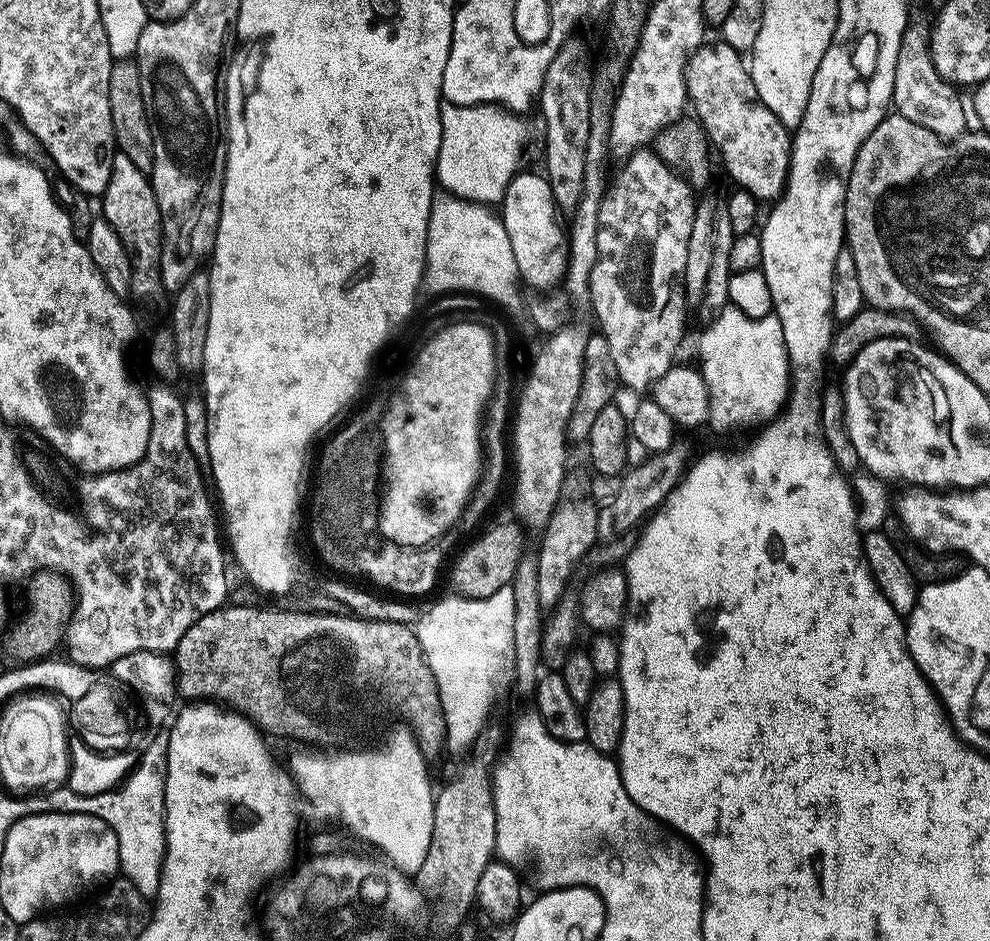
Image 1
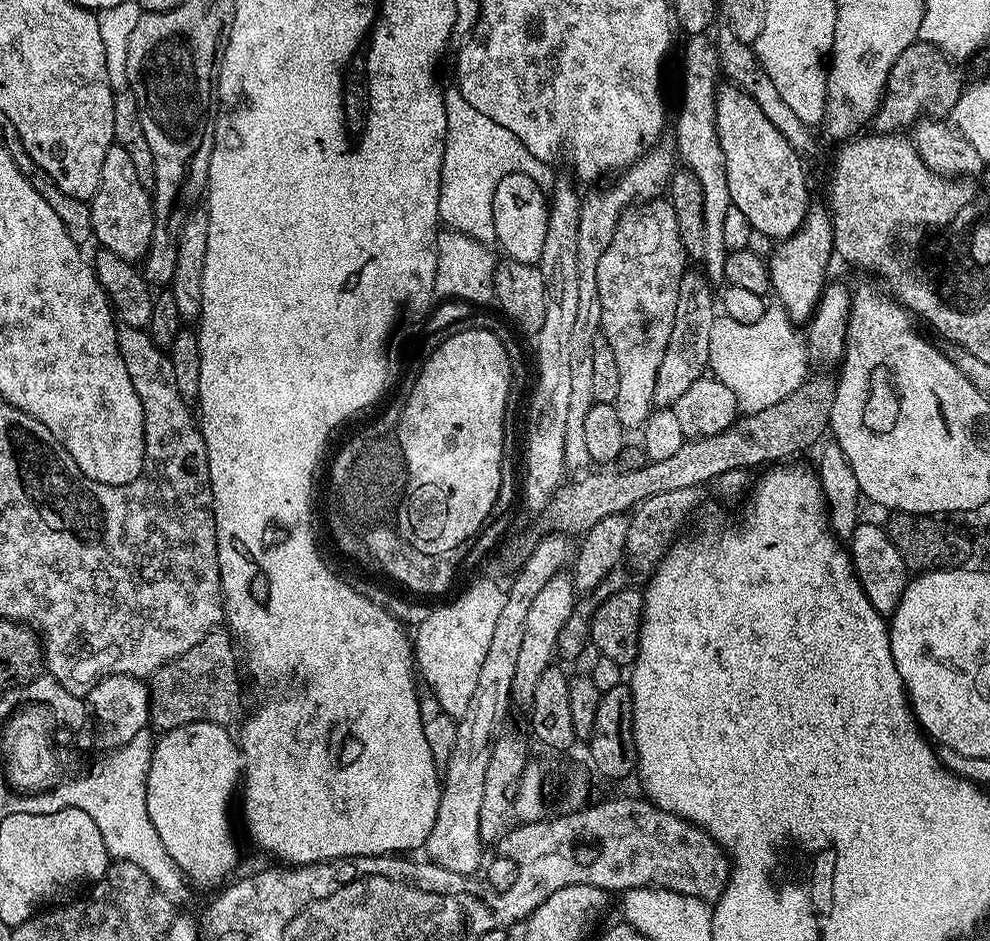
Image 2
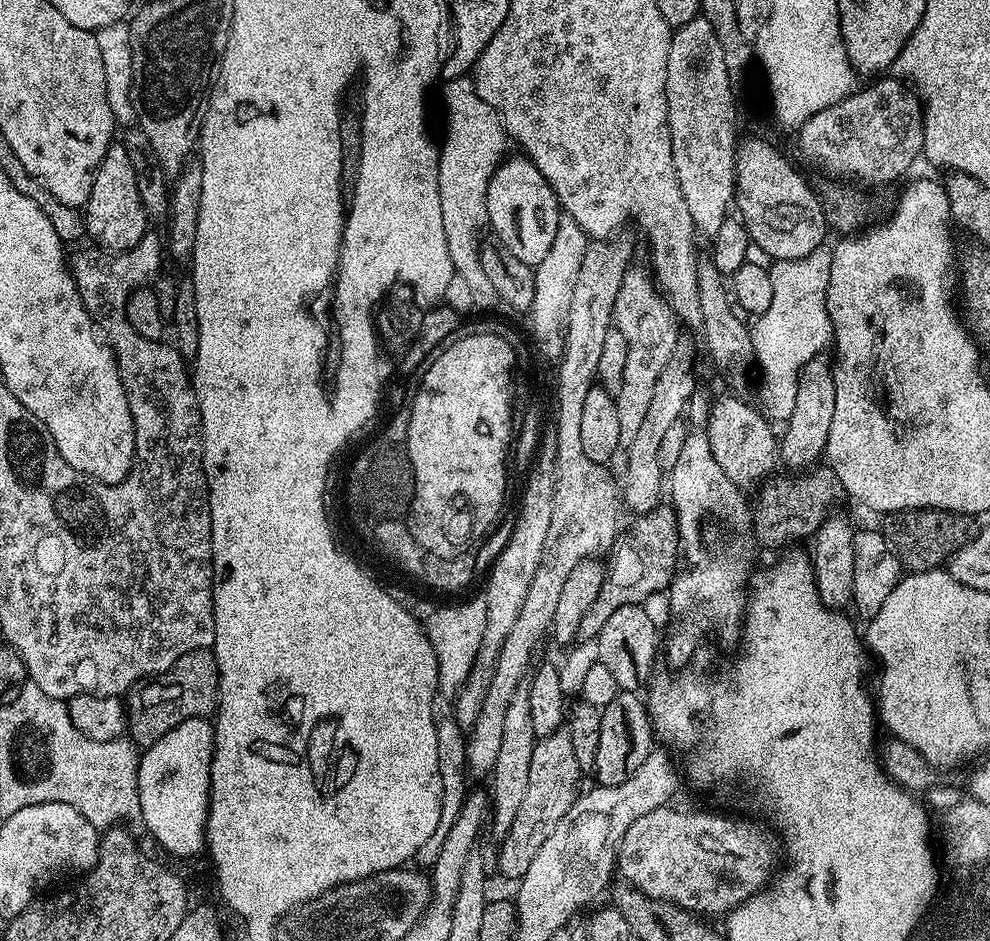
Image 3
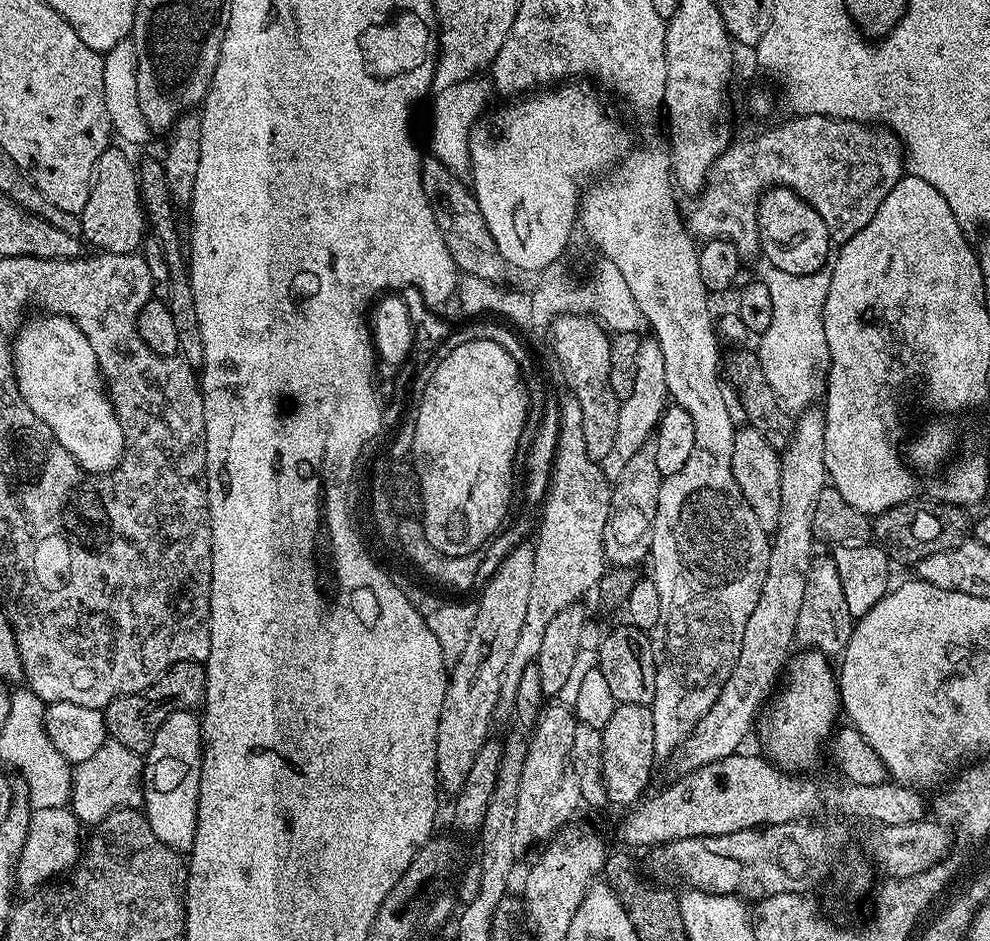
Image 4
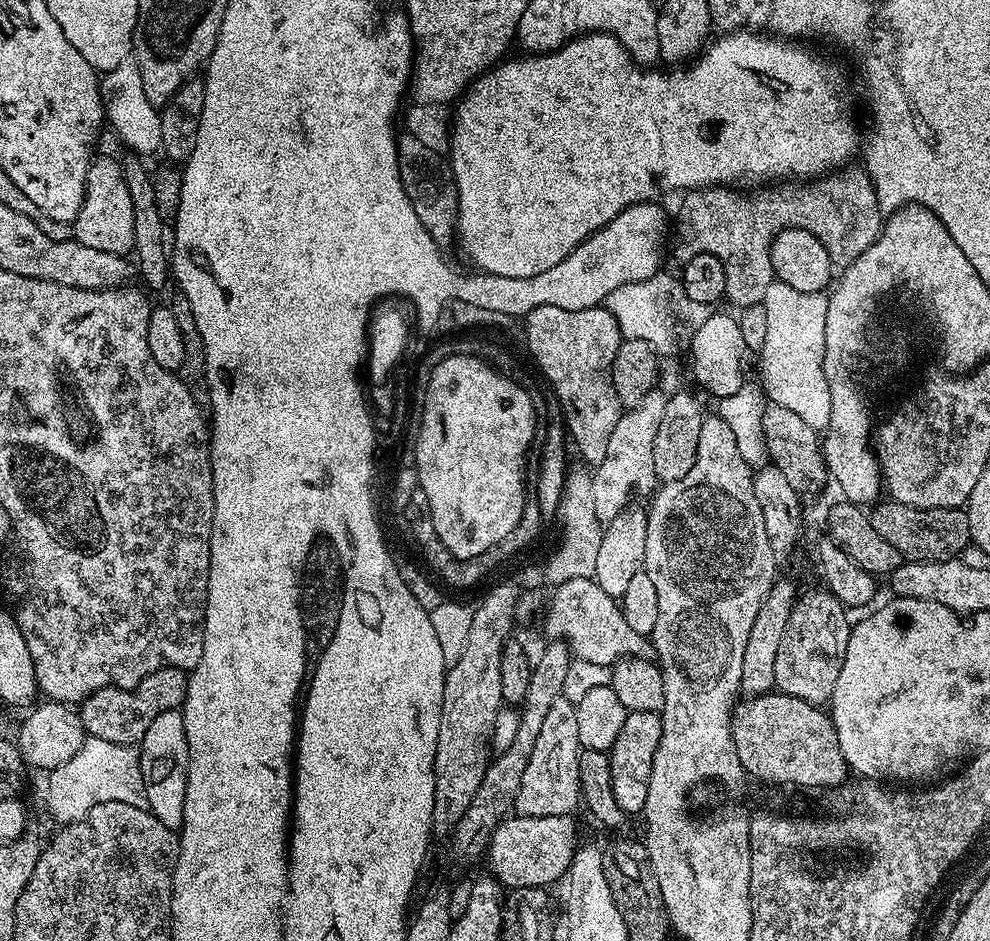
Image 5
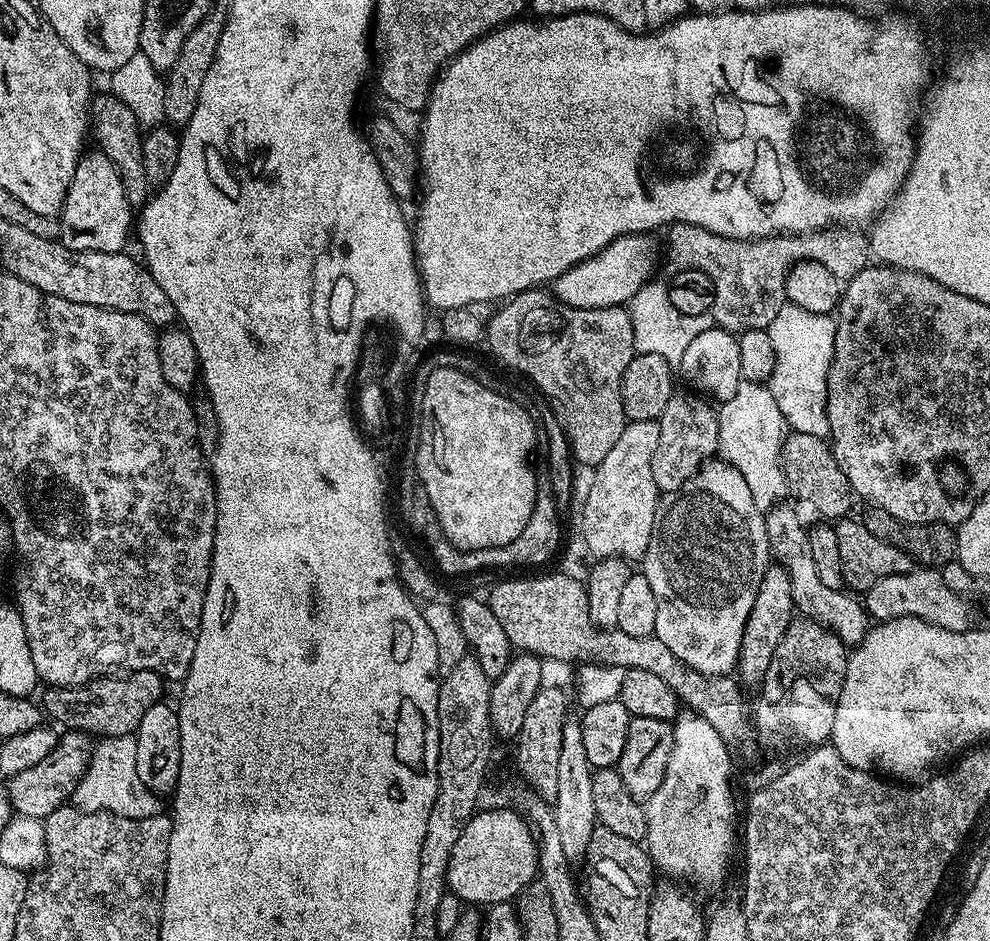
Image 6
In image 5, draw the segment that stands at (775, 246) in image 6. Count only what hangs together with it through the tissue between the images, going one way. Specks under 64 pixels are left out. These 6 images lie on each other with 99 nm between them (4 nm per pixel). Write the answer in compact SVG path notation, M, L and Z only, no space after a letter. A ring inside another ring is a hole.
M834 174L825 178L817 178L811 182L805 183L800 188L784 188L781 192L764 192L761 196L752 196L747 200L744 196L739 196L736 190L729 190L724 186L709 186L699 190L692 190L687 193L688 196L680 204L680 209L674 212L674 240L676 236L676 256L677 261L683 262L694 258L698 254L710 254L714 258L718 258L718 262L722 262L724 273L726 274L726 290L724 295L727 303L736 304L737 309L749 308L755 304L764 303L764 295L766 294L766 286L770 286L773 282L772 274L772 238L777 236L784 228L804 228L808 232L812 232L822 242L822 246L826 246L826 250L830 254L833 265L847 266L853 264L861 254L866 251L869 246L880 237L880 229L882 227L882 213L876 207L876 185L873 184L871 176L861 174L861 176L840 176L844 174Z

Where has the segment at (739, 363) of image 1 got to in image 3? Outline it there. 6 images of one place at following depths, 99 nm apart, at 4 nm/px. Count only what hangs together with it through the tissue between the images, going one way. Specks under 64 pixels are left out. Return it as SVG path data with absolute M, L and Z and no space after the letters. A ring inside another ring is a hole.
M821 246L801 260L778 260L768 268L770 283L774 285L774 302L766 314L755 317L751 325L752 345L756 355L755 367L760 372L760 400L762 412L769 421L786 422L794 411L800 371L816 355L823 353L832 336L831 318L827 310L827 284L830 282L832 248Z

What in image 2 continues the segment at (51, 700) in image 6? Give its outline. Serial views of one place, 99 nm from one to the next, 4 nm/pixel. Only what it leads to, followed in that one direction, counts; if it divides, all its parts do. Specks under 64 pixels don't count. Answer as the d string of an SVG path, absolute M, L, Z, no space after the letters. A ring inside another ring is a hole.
M220 631L208 632L206 638L190 646L186 654L152 673L148 689L148 718L157 733L163 734L199 720L228 726L231 720L241 719L240 684L236 681L238 656L232 653L233 637L227 631Z

